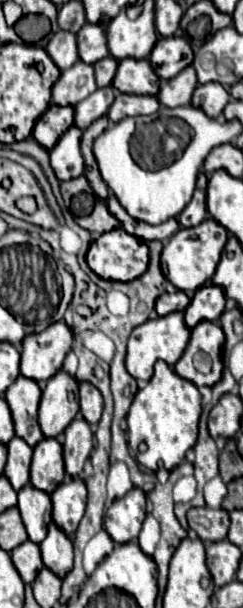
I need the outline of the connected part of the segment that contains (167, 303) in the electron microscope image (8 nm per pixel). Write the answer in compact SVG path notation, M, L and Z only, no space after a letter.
M174 291L174 293L164 293L156 299L156 313L160 317L172 313L172 311L184 311L188 307L188 295L186 293L180 293L180 291Z

